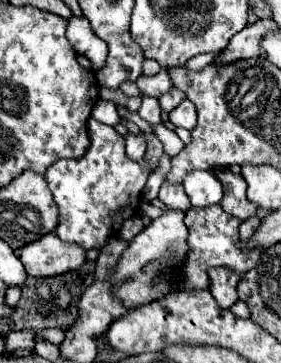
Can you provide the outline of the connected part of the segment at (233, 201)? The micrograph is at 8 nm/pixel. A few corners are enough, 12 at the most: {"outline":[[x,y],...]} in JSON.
{"outline":[[214,170],[222,182],[220,206],[234,218],[246,220],[256,206],[246,198],[242,174]]}

